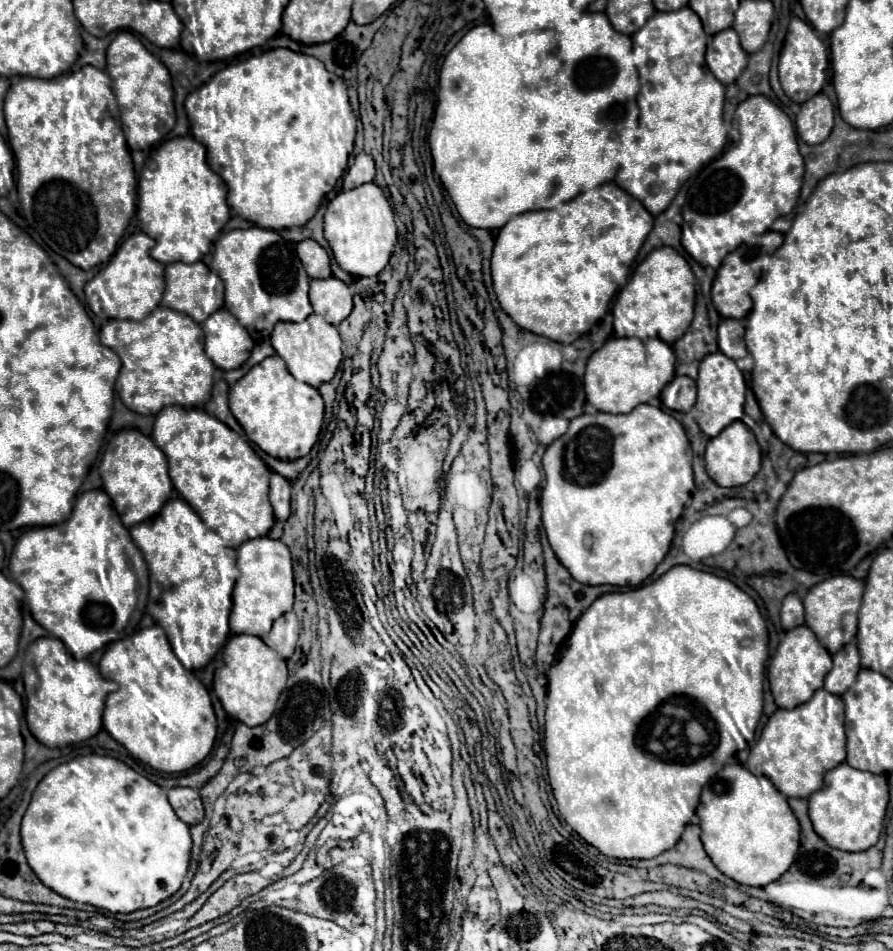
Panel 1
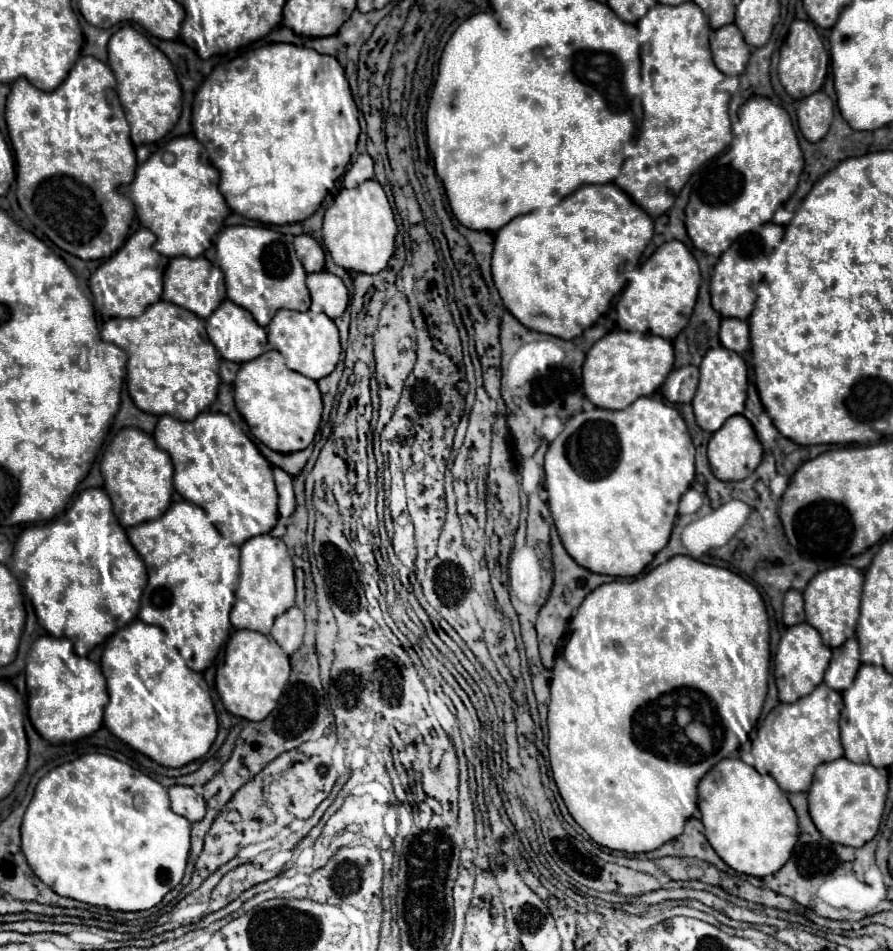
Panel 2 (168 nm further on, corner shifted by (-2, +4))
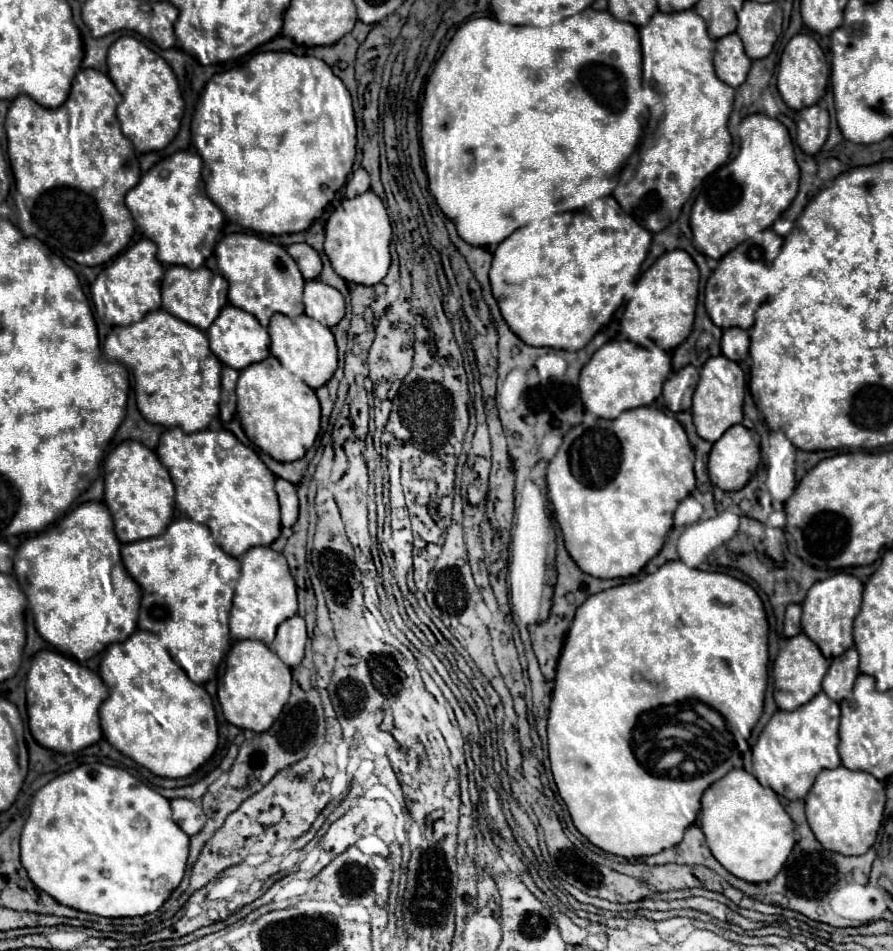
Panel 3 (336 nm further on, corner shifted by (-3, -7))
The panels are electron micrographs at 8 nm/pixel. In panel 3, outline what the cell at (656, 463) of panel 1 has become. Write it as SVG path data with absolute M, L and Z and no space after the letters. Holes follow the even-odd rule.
M655 407L625 411L615 421L597 419L579 439L573 441L573 445L571 435L567 435L565 445L561 445L557 455L549 461L547 495L563 531L565 547L579 569L599 579L637 575L647 561L661 551L669 529L673 527L673 513L679 501L695 489L694 462L694 450L679 421L667 417Z

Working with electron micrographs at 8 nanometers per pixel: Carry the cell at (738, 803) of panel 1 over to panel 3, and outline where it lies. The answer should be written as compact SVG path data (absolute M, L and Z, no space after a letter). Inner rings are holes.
M733 769L715 781L701 799L701 829L713 857L735 877L749 883L771 881L795 845L795 827L779 797L747 773Z

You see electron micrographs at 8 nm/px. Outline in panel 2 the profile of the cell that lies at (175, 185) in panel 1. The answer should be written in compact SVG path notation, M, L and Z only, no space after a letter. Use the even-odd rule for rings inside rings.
M194 136L172 138L164 150L174 154L174 164L164 164L162 150L158 150L138 166L136 178L124 186L124 194L128 194L136 206L138 220L158 238L154 250L168 258L202 256L212 246L212 238L230 214L224 196L218 192L218 172L200 162L200 148Z

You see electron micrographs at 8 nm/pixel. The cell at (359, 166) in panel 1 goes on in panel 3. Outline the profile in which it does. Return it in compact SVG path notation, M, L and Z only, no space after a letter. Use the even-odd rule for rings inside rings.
M361 167L361 169L357 169L357 171L351 175L351 179L347 181L347 191L345 191L345 195L347 195L349 199L353 199L355 195L361 195L361 193L369 191L369 185L371 185L369 173Z

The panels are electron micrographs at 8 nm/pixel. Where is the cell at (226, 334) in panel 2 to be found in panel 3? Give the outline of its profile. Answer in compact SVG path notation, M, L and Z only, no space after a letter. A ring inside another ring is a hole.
M225 305L223 311L219 313L219 317L215 319L215 323L207 329L207 337L211 343L211 351L217 355L219 361L223 361L223 365L233 367L237 371L259 363L263 359L269 357L269 335L267 329L259 325L259 321L247 313L247 311L239 311L233 305Z

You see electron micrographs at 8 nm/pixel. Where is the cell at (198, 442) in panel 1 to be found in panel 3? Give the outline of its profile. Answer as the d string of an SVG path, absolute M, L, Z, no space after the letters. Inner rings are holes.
M173 427L161 435L157 455L175 485L177 509L207 525L225 553L241 557L251 547L271 545L281 535L275 475L231 431L203 429L187 435Z

